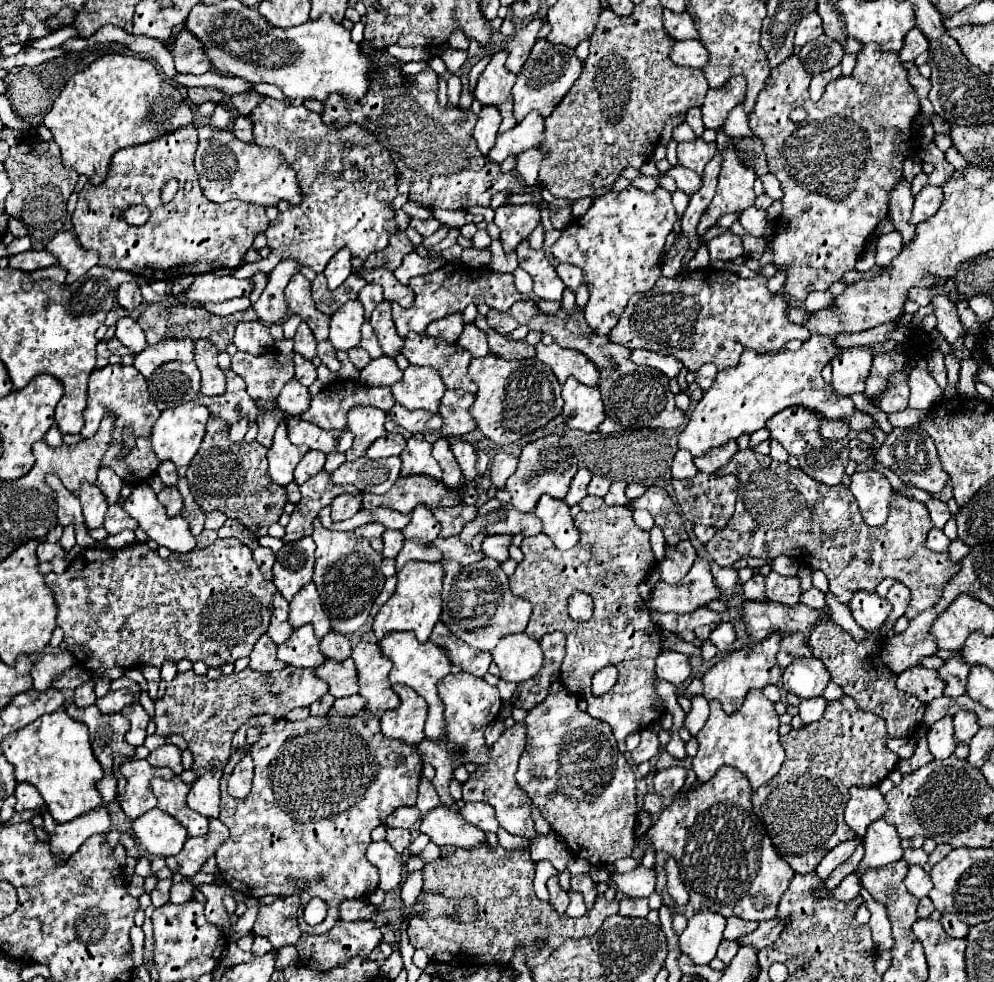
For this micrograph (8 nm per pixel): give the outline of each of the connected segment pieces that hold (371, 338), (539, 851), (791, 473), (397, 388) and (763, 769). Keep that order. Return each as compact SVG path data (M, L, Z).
M365 322L365 324L363 324L363 338L361 338L361 344L359 344L359 346L361 346L361 348L365 348L365 350L369 352L369 356L371 356L371 358L383 356L381 346L379 346L379 342L377 342L377 336L375 336L375 332L373 332L373 328L371 328L371 324L369 324L369 322Z
M549 834L549 836L537 836L531 840L531 860L533 862L541 862L541 860L549 860L557 872L563 872L567 868L567 862L571 858L571 852L567 850L565 842L561 842L561 838L557 838L557 834Z
M751 448L739 450L729 460L729 464L725 464L723 468L715 472L715 476L725 476L725 474L735 474L741 480L741 486L739 486L739 500L737 500L733 518L723 530L715 532L715 536L705 544L709 558L717 562L719 566L733 566L739 558L745 558L745 556L753 556L753 558L789 556L797 560L797 552L799 552L807 560L807 564L811 562L813 570L825 572L829 580L829 590L835 594L835 598L841 604L849 604L851 594L855 594L857 590L875 592L875 586L889 576L903 582L911 590L913 600L905 612L909 620L913 620L917 614L933 606L941 598L949 578L953 578L953 574L961 570L961 562L953 562L947 552L937 554L927 550L925 538L933 524L931 524L927 508L917 500L907 500L895 494L893 510L887 522L879 528L871 528L863 522L859 514L859 506L845 484L825 486L821 482L815 482L807 474L803 474L799 468L791 468L787 462L775 462L769 456L763 456Z
M409 366L403 372L403 380L391 386L391 390L395 400L409 410L421 408L437 412L447 388L437 370L431 370L429 366Z
M751 690L735 714L725 714L719 702L709 702L711 716L703 730L695 736L699 740L699 752L693 758L693 772L699 782L711 780L717 770L725 764L735 766L739 772L743 772L751 784L753 790L757 790L761 784L769 782L781 768L785 750L779 742L779 714L775 712L775 706L771 700L765 698L761 690Z

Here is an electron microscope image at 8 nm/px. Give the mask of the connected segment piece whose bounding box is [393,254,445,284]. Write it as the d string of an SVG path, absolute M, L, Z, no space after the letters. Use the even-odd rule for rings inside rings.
M407 254L403 258L401 268L397 268L393 274L401 284L407 284L409 278L429 274L429 272L441 268L443 264L445 264L445 260L429 260L429 258L421 258L419 254Z

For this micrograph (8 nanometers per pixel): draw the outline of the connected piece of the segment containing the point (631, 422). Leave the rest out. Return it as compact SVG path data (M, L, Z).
M529 298L529 300L515 302L515 306L509 312L489 310L487 322L491 328L495 328L503 336L509 336L515 328L525 324L531 330L551 334L557 344L585 354L599 370L597 386L601 390L605 412L607 412L605 422L599 426L599 432L603 436L609 436L611 432L633 430L633 428L679 428L685 424L685 414L673 402L673 394L669 390L669 378L665 378L665 374L653 368L637 366L631 360L631 350L627 350L621 344L609 342L609 336L593 334L593 330L589 330L589 324L585 322L583 308L577 306L571 314L565 312L563 308L555 314L543 314L537 308L537 304Z

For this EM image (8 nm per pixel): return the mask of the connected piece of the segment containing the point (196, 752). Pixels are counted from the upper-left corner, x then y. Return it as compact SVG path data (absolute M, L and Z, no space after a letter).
M287 666L279 672L255 672L251 668L235 672L231 676L219 676L211 680L197 676L193 670L177 674L165 690L165 696L155 702L155 724L159 736L179 734L187 740L195 758L193 772L197 776L209 770L221 770L229 762L231 738L241 724L251 716L271 714L285 718L289 710L299 706L311 706L323 694L329 692L329 684L317 678L315 670Z

